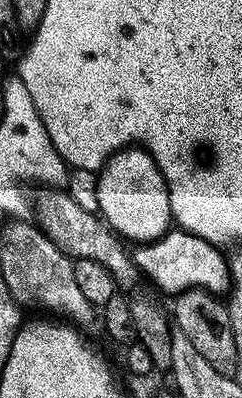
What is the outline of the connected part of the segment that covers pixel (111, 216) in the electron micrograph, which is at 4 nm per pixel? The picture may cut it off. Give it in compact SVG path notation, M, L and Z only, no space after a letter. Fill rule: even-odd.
M132 145L130 147L123 148L122 151L115 152L115 154L103 164L101 170L98 172L97 178L99 178L99 184L95 187L95 199L99 202L99 208L97 208L98 214L102 216L107 226L110 227L117 236L122 237L127 241L132 239L132 244L135 245L140 243L151 243L154 239L159 239L162 235L164 235L164 233L172 226L173 220L171 218L171 202L169 201L169 193L167 192L167 186L163 180L163 174L159 171L159 167L153 161L151 154L144 151L143 148Z

